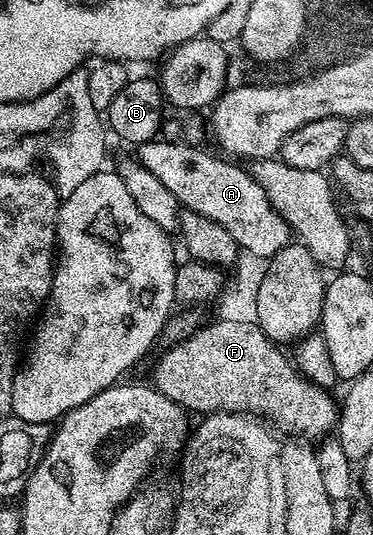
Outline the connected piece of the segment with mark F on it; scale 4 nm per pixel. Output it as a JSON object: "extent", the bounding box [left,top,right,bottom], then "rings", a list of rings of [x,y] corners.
{"extent":[151,318,339,439],"rings":[[[217,318],[210,326],[202,325],[192,336],[172,343],[168,349],[158,360],[151,382],[160,394],[176,402],[186,412],[194,410],[197,416],[222,412],[248,412],[253,416],[270,414],[282,426],[282,431],[292,432],[306,439],[321,438],[328,430],[330,433],[336,427],[339,417],[338,399],[333,399],[334,395],[321,386],[306,382],[301,377],[301,371],[291,361],[290,355],[288,358],[281,351],[284,349],[269,339],[258,324],[242,324]]]}

